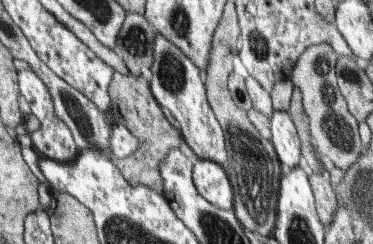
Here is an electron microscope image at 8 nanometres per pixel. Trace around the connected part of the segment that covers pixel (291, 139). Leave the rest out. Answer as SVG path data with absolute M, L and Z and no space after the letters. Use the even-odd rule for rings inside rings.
M275 110L271 114L270 122L272 143L276 146L281 166L287 174L298 166L302 156L300 136L288 111Z

